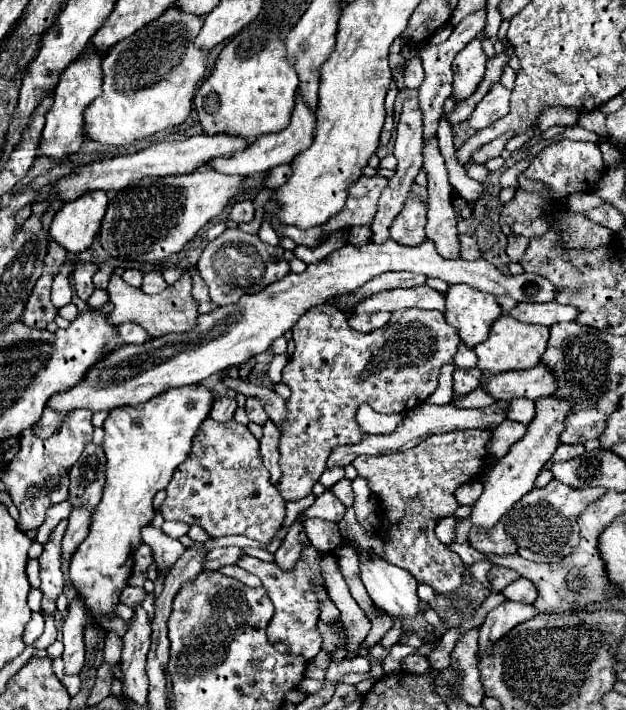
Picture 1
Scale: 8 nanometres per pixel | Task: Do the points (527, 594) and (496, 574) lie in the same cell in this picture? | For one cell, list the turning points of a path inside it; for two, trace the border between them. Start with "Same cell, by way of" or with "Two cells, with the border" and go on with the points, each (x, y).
Two cells, with the border (502, 592), (510, 583), (512, 583), (512, 581), (519, 579), (519, 576)

